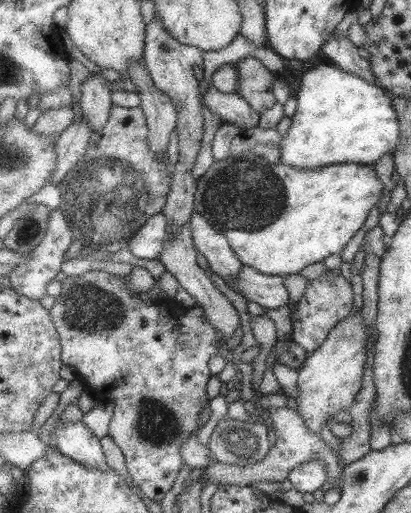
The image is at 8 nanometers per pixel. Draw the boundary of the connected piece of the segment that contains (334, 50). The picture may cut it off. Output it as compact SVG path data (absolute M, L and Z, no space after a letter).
M330 35L330 39L326 39L326 42L322 44L321 50L323 56L330 60L330 64L356 74L374 86L381 86L373 75L368 60L358 56L357 48L346 39L346 36L342 40L337 40L334 35Z

